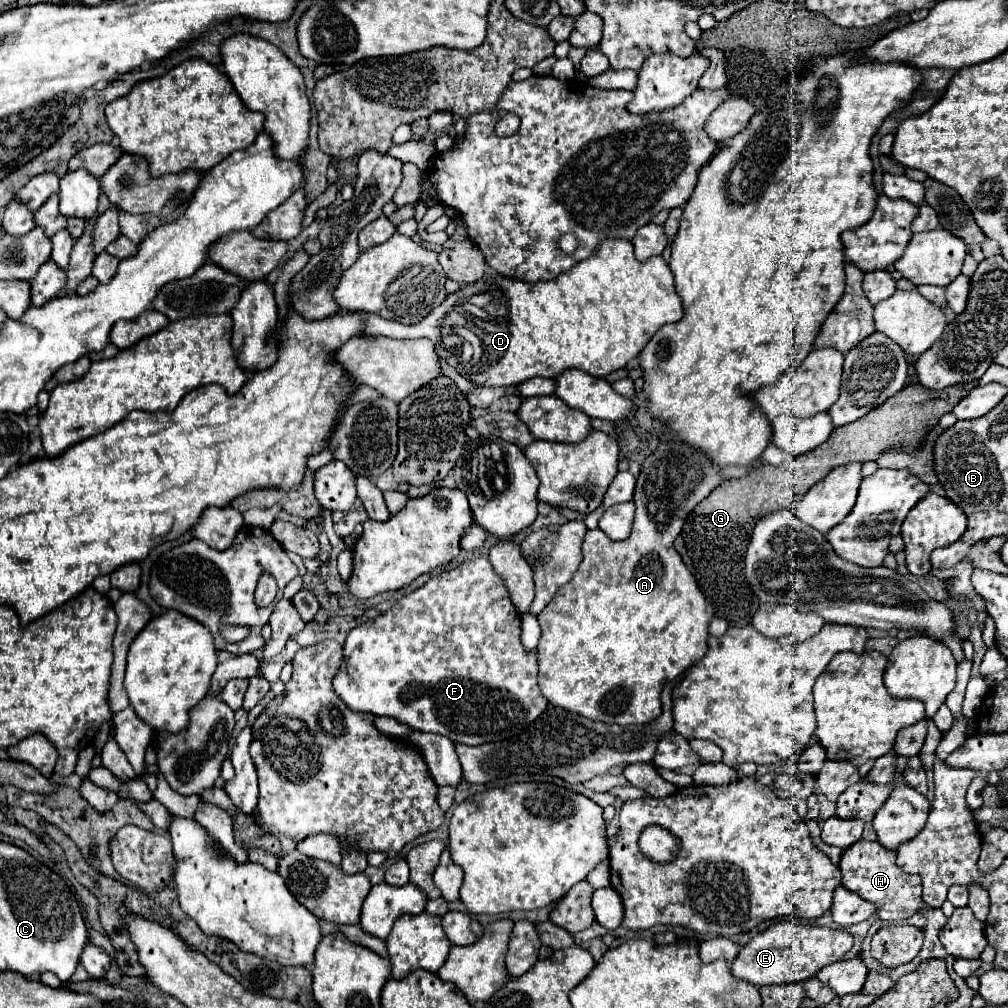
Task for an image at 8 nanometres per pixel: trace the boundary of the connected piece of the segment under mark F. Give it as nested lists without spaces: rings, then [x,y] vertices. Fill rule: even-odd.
[[[475,554],[473,558],[461,562],[459,566],[447,568],[441,574],[431,576],[425,586],[421,586],[415,592],[399,598],[393,604],[393,608],[387,610],[385,614],[379,614],[377,618],[355,626],[349,632],[347,642],[343,646],[345,660],[343,660],[343,666],[341,666],[341,670],[337,672],[335,680],[333,680],[333,686],[335,686],[335,692],[339,694],[339,698],[351,710],[367,712],[367,714],[373,714],[373,716],[389,716],[389,718],[395,718],[401,724],[407,724],[413,730],[435,732],[435,734],[447,736],[449,740],[453,740],[457,744],[473,744],[475,746],[475,744],[505,740],[505,738],[511,738],[511,736],[523,732],[547,708],[547,700],[543,698],[543,694],[537,686],[537,654],[527,654],[523,650],[519,634],[521,634],[521,616],[519,616],[519,612],[515,610],[515,606],[511,602],[511,596],[507,592],[507,586],[503,582],[503,578],[493,570],[487,554]]]

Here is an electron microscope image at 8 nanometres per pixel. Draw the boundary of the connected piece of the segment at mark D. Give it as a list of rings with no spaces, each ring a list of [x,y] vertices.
[[[603,240],[587,260],[575,264],[555,280],[529,284],[487,270],[481,280],[449,294],[431,314],[415,324],[405,326],[395,320],[379,318],[377,314],[367,314],[365,334],[399,340],[425,336],[435,344],[437,354],[467,380],[479,386],[519,386],[535,376],[557,378],[569,368],[583,370],[595,378],[605,378],[635,358],[661,326],[681,318],[683,306],[675,292],[673,274],[667,262],[661,256],[639,262],[633,256],[633,244],[629,240]]]

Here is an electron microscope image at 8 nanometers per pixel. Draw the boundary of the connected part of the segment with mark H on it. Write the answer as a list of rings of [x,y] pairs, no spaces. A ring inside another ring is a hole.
[[[859,840],[853,846],[849,846],[841,856],[839,870],[843,876],[843,886],[859,894],[861,898],[873,902],[877,906],[877,918],[881,920],[903,920],[923,908],[921,878],[915,874],[903,872],[895,864],[895,852],[883,850],[879,842]]]

